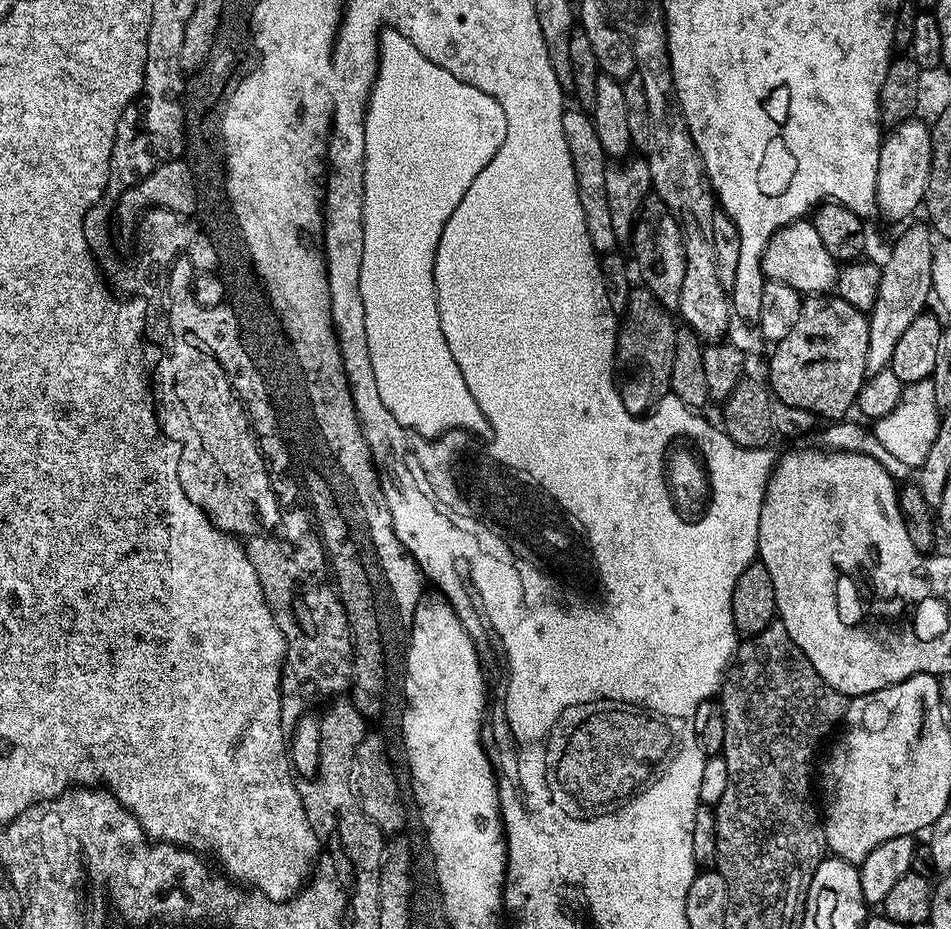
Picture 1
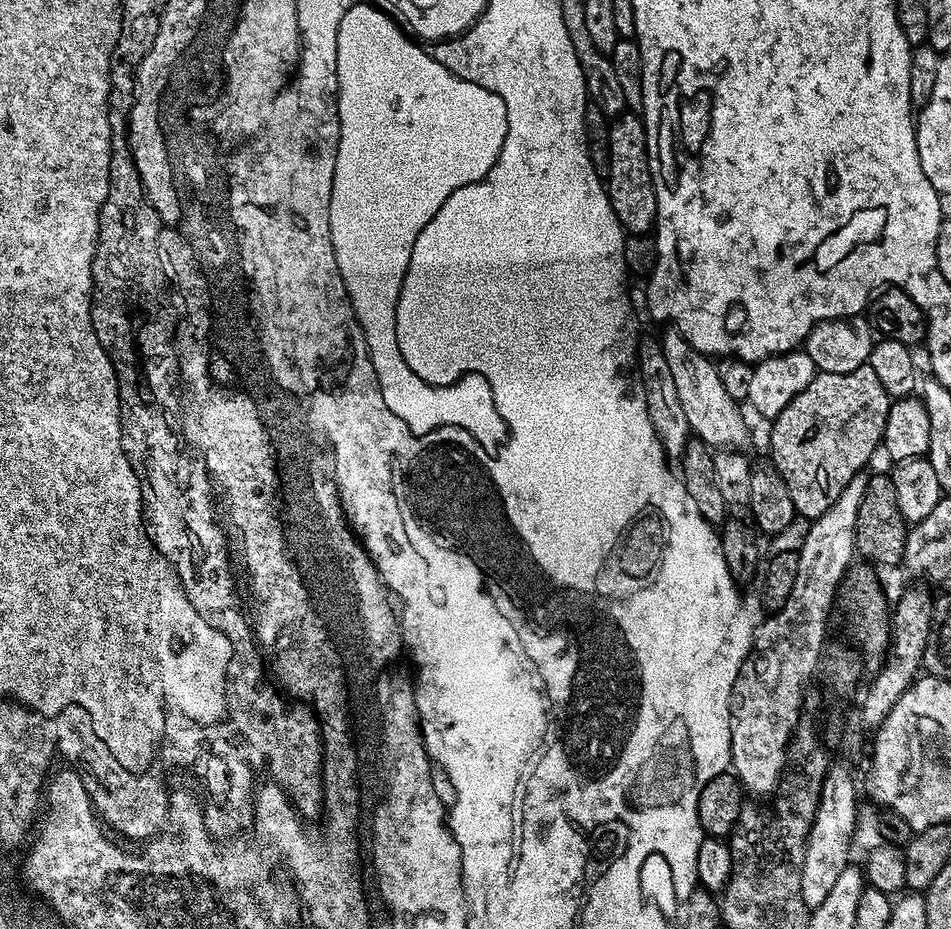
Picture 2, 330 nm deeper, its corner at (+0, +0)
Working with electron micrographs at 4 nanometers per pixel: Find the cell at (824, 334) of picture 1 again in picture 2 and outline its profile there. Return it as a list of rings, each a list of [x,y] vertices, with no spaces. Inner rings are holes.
[[[865,363],[849,373],[817,371],[809,385],[771,421],[771,463],[786,482],[786,490],[790,491],[791,502],[801,519],[813,520],[824,515],[848,483],[865,471],[876,447],[884,440],[889,407],[890,397],[882,390],[882,382],[878,382],[874,370]]]

